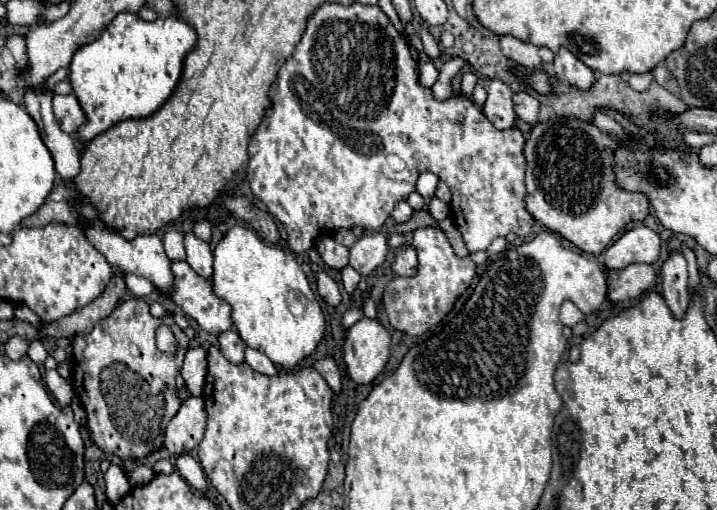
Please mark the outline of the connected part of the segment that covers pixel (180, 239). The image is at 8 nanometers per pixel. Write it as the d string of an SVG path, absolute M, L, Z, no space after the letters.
M168 227L164 235L164 249L170 261L184 261L186 251L184 251L184 235L178 233L174 227Z

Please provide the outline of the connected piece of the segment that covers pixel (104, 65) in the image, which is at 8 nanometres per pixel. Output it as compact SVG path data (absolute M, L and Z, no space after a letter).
M118 13L96 41L74 53L70 63L68 79L88 119L78 131L78 139L86 143L118 121L154 115L174 93L184 59L194 51L196 39L194 27L178 17L160 17L150 23L136 13Z

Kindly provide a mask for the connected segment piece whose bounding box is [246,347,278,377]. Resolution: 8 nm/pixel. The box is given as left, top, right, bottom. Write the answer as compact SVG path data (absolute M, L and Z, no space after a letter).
M246 349L246 363L254 369L254 371L258 371L258 373L262 373L262 375L276 375L278 371L276 371L276 367L274 367L274 363L264 355L264 353L260 353L260 351L256 351L256 349Z

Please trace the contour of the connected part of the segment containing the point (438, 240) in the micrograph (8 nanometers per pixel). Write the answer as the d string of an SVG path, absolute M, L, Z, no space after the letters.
M438 227L416 229L412 247L418 253L418 273L414 277L394 277L386 285L382 303L394 329L410 337L418 337L438 325L452 311L456 299L470 287L476 273L476 263L472 259L456 257L446 233Z

